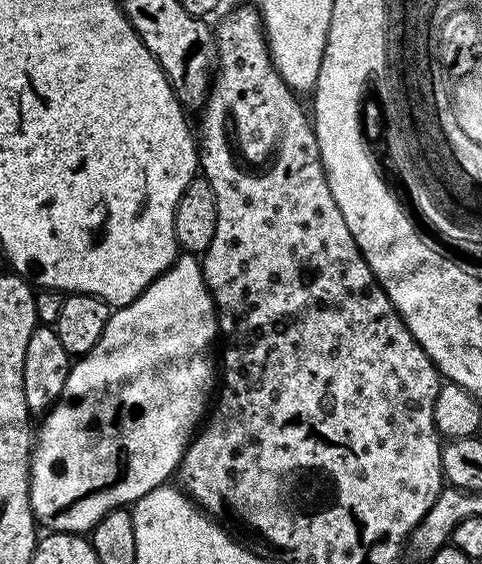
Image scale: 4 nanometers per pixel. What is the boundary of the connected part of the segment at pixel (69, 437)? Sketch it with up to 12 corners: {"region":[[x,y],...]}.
{"region":[[177,255],[38,424],[30,506],[91,533],[179,469],[216,303]]}

